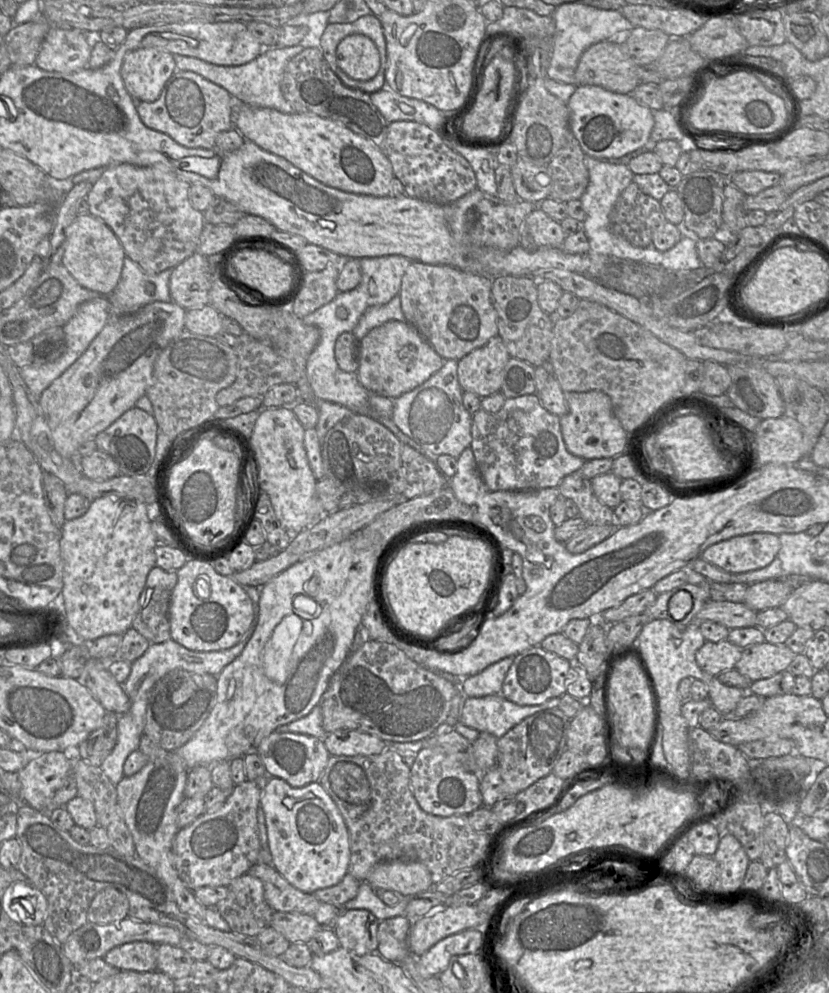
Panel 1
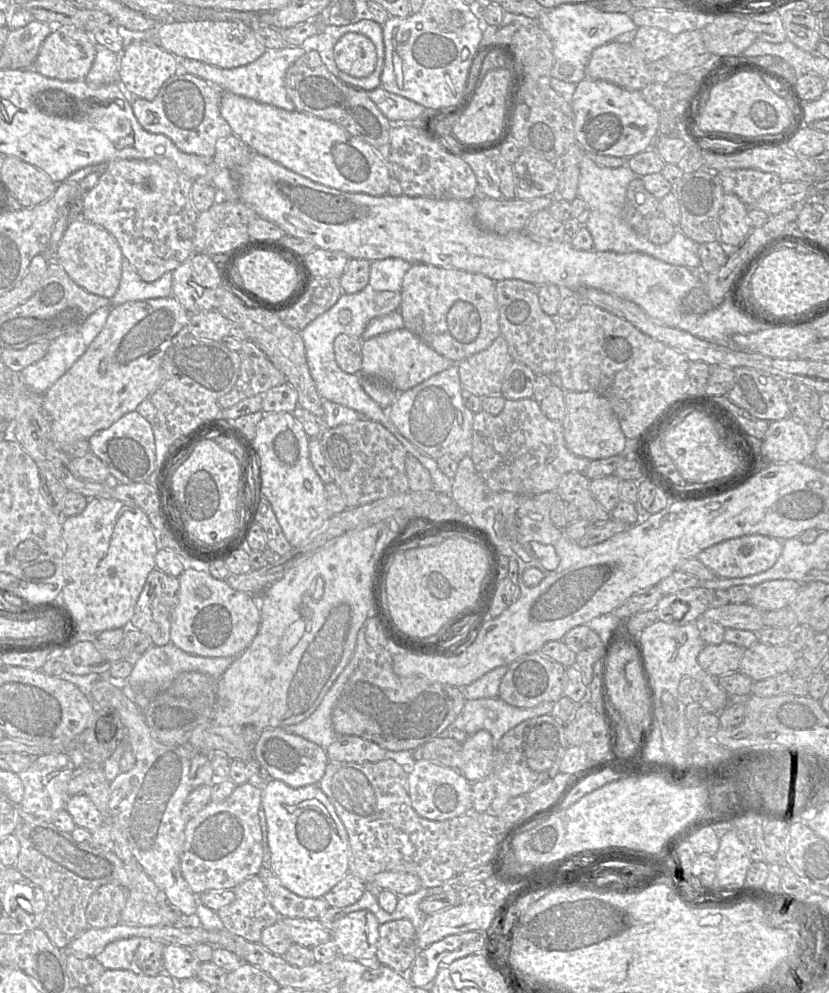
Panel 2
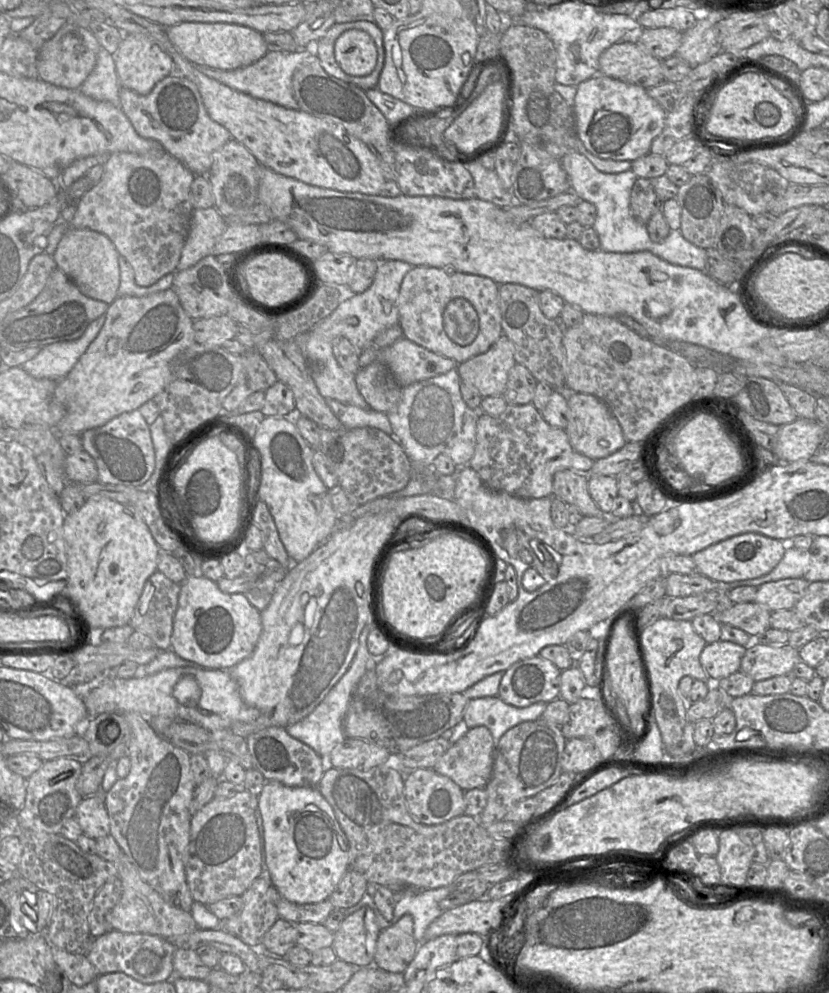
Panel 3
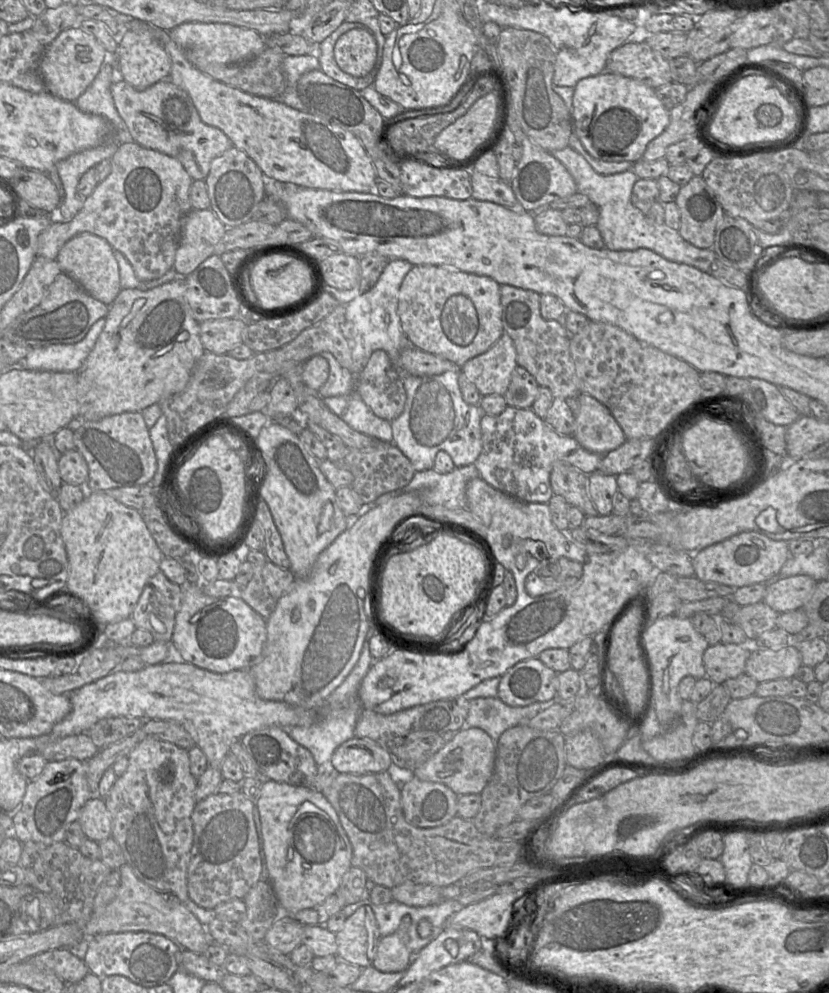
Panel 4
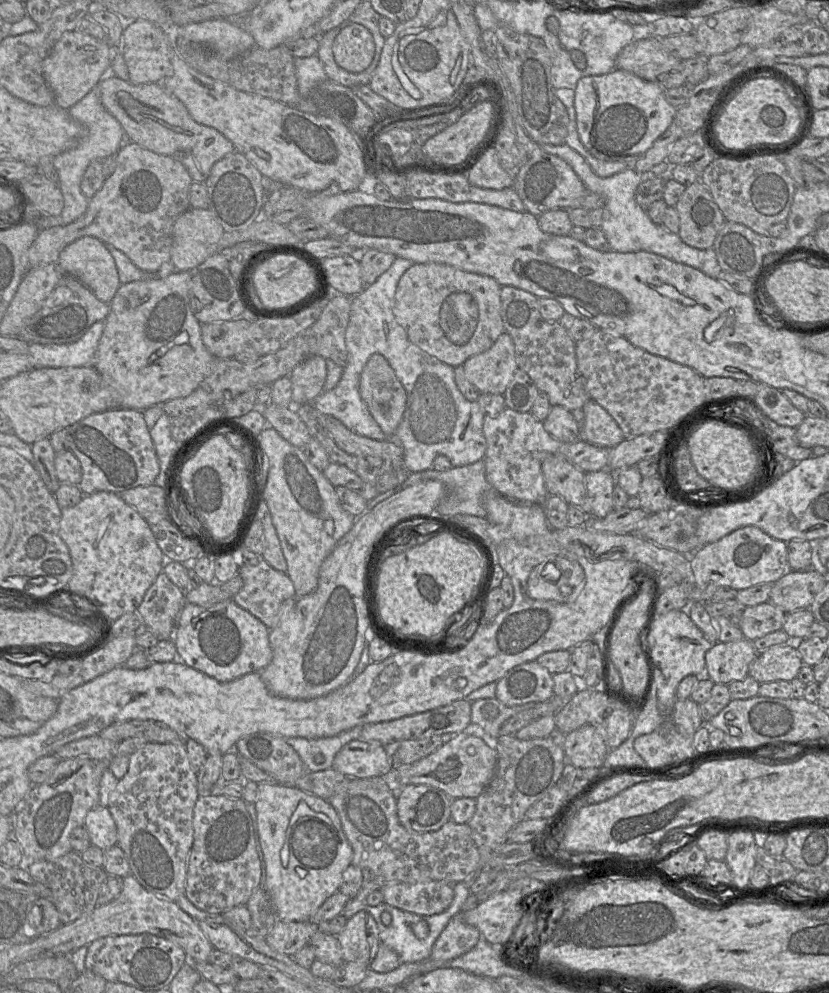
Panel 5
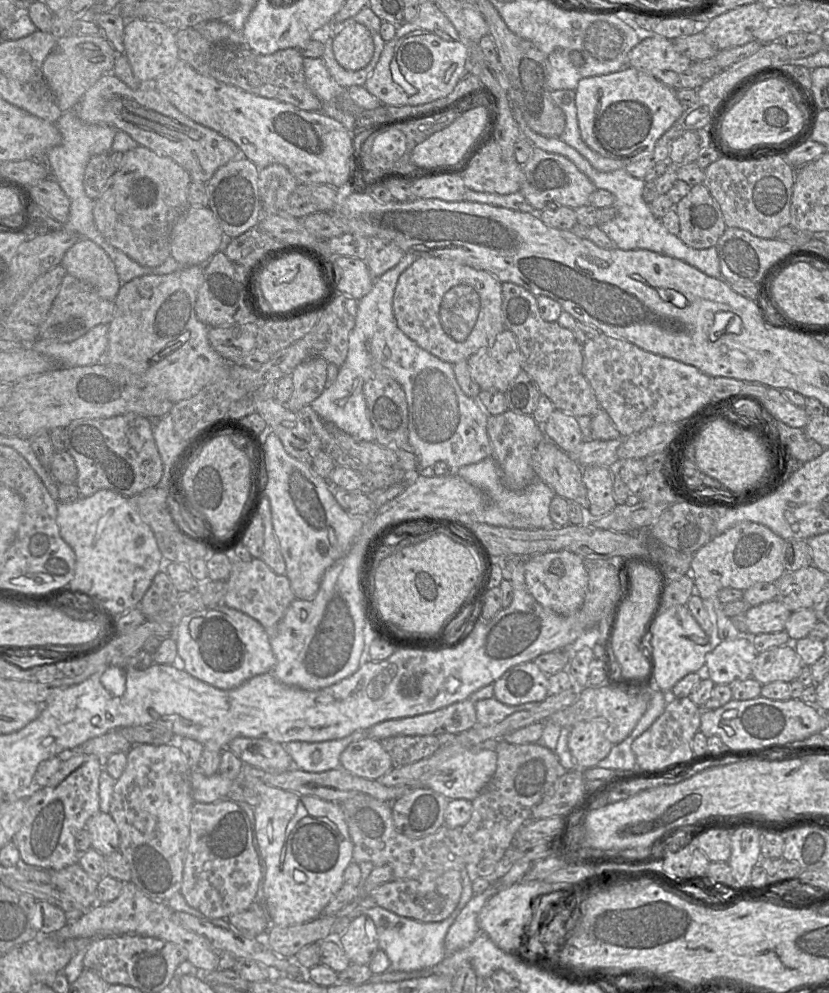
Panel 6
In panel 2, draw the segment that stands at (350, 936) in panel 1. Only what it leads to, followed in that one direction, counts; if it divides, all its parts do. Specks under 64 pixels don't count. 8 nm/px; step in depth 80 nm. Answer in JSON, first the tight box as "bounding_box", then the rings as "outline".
{"bounding_box":[332,910,379,960],"outline":[[[369,910],[345,915],[332,931],[339,956],[351,960],[376,958],[379,923]]]}

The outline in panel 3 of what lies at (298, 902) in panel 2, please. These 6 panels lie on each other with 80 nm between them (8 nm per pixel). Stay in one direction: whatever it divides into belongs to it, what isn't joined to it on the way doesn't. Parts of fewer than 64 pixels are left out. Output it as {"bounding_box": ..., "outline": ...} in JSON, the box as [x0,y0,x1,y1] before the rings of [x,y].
{"bounding_box":[277,896,334,923],"outline":[[[279,896],[277,910],[280,918],[291,923],[319,923],[334,910],[328,899],[314,904],[296,904]]]}

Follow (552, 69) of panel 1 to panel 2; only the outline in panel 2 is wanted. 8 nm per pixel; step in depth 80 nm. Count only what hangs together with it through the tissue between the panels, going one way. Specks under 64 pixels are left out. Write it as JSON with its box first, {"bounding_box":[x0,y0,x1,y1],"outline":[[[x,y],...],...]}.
{"bounding_box":[535,3,637,84],"outline":[[[586,3],[561,4],[546,10],[535,20],[548,33],[553,45],[551,77],[573,84],[586,78],[586,66],[594,49],[637,28],[629,13],[603,12]]]}

